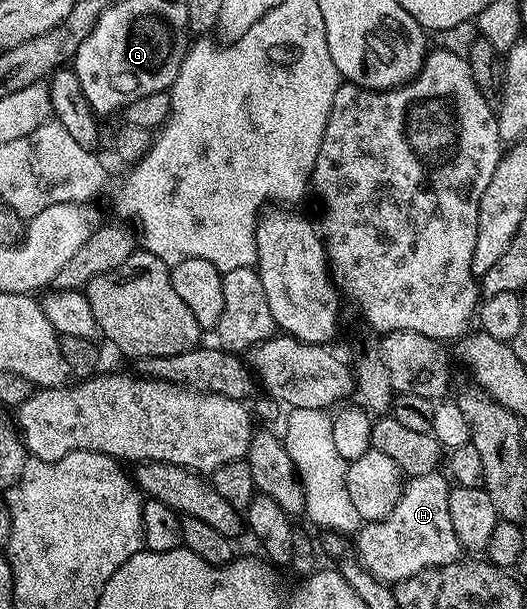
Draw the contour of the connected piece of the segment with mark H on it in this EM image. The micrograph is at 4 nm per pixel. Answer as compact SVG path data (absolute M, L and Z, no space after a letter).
M438 471L410 479L402 488L396 509L392 509L386 519L358 528L356 558L362 568L380 582L393 585L421 571L459 562L463 549L458 543L456 531L452 529L452 517L448 514L451 486L451 480Z

